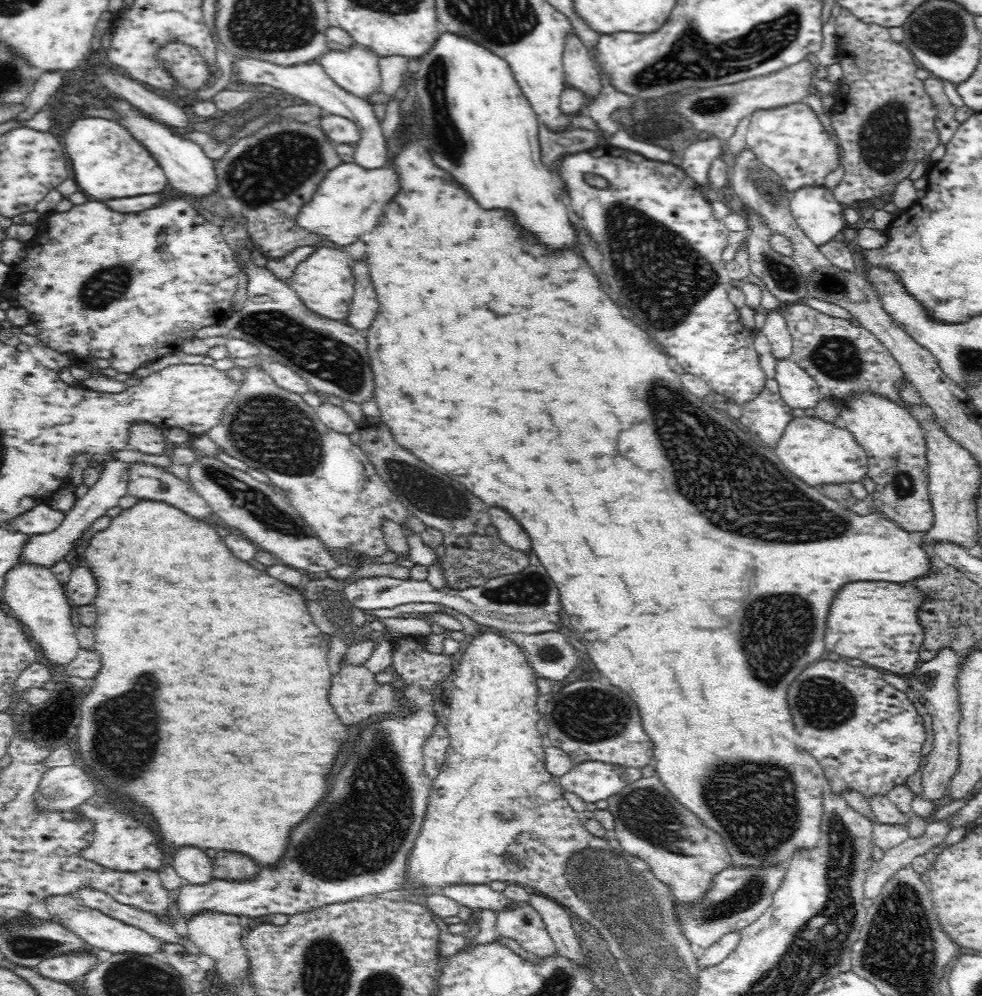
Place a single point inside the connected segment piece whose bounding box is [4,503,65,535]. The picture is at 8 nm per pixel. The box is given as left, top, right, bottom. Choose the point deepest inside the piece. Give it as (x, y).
(40, 518)

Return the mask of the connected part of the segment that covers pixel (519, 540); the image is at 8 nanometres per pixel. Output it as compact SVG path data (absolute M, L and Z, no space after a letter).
M490 507L488 514L500 541L507 547L527 555L528 550L530 550L528 534L520 528L520 524L516 524L516 520L510 516L510 513L502 508Z

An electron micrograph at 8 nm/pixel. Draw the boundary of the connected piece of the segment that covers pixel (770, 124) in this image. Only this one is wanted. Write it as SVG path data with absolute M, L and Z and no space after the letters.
M805 101L774 108L756 110L750 114L746 132L746 148L752 155L780 177L782 189L789 194L806 186L824 187L824 178L840 164L838 139L831 135L818 119L816 111Z

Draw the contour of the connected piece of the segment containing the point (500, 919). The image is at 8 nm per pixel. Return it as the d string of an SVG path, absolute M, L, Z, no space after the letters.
M516 905L513 909L504 909L496 913L496 936L499 934L504 938L516 940L522 949L534 954L539 960L557 955L556 946L546 930L542 917L530 905Z

